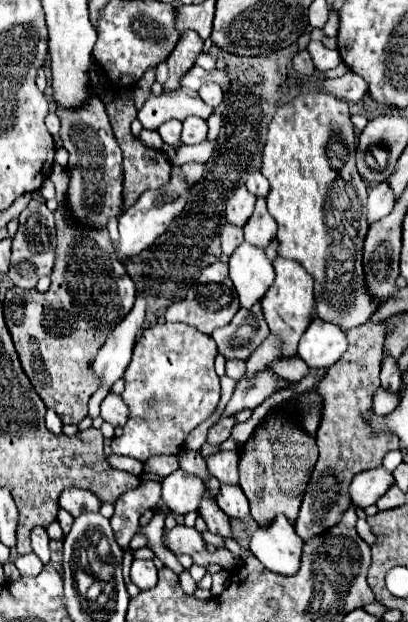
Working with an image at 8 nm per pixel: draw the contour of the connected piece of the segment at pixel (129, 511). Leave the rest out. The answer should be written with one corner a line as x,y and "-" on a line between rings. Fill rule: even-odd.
144,481
140,487
124,493
116,501
116,511
110,523
114,537
122,549
128,549
130,539
136,535
140,527
138,525
140,515
150,507
158,507
158,501
160,501
160,483
156,481

